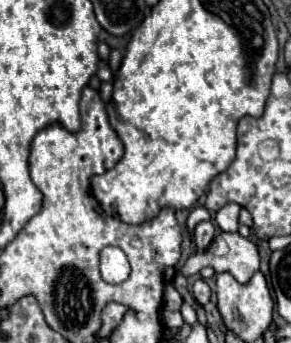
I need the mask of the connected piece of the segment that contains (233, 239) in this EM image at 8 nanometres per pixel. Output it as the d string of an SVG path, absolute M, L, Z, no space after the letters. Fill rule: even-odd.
M218 233L206 253L194 253L188 257L178 275L192 277L200 273L202 267L212 267L216 273L228 271L236 281L246 283L260 267L260 255L256 245L242 237L240 233Z

